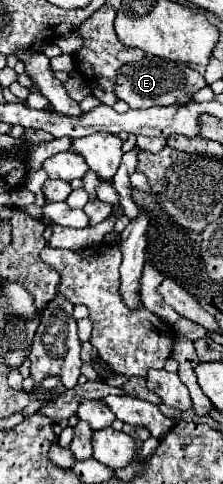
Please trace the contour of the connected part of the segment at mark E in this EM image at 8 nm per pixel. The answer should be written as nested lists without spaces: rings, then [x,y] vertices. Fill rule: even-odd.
[[[145,57],[139,63],[123,65],[119,69],[119,75],[115,81],[115,95],[133,109],[147,109],[155,105],[163,107],[171,103],[189,103],[193,93],[205,85],[207,81],[203,79],[203,75],[199,75],[195,69],[191,69],[185,63],[175,63],[159,57]]]

